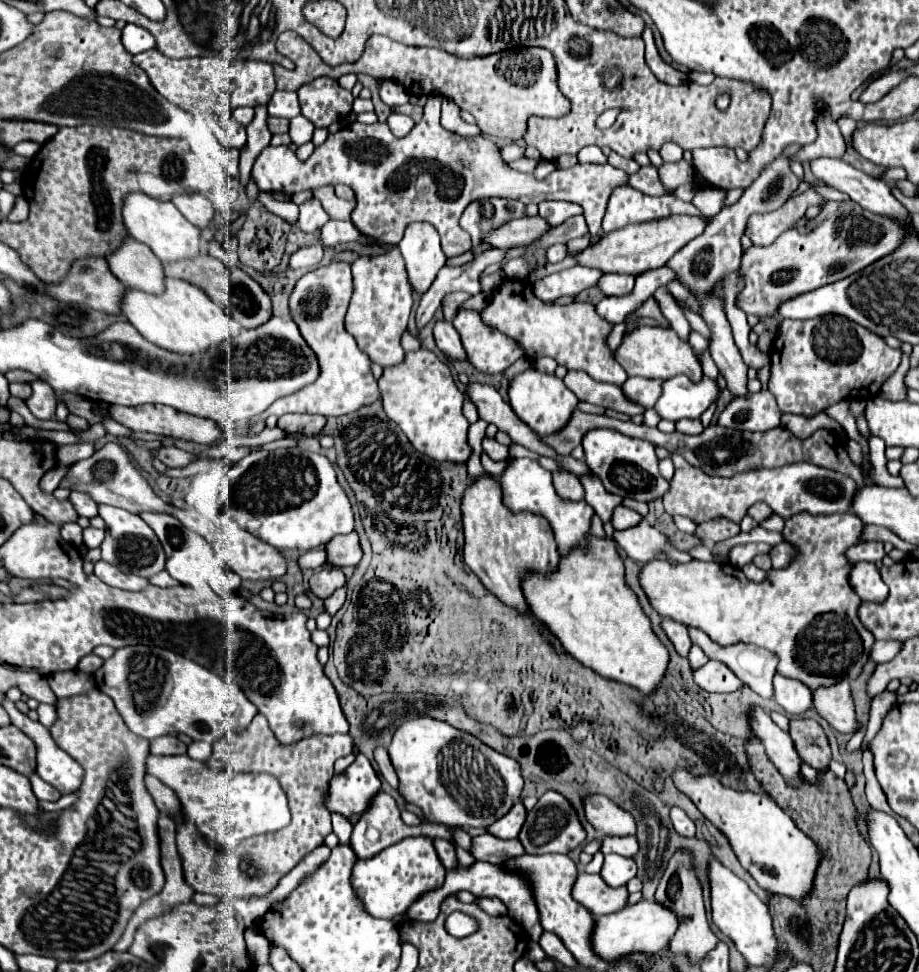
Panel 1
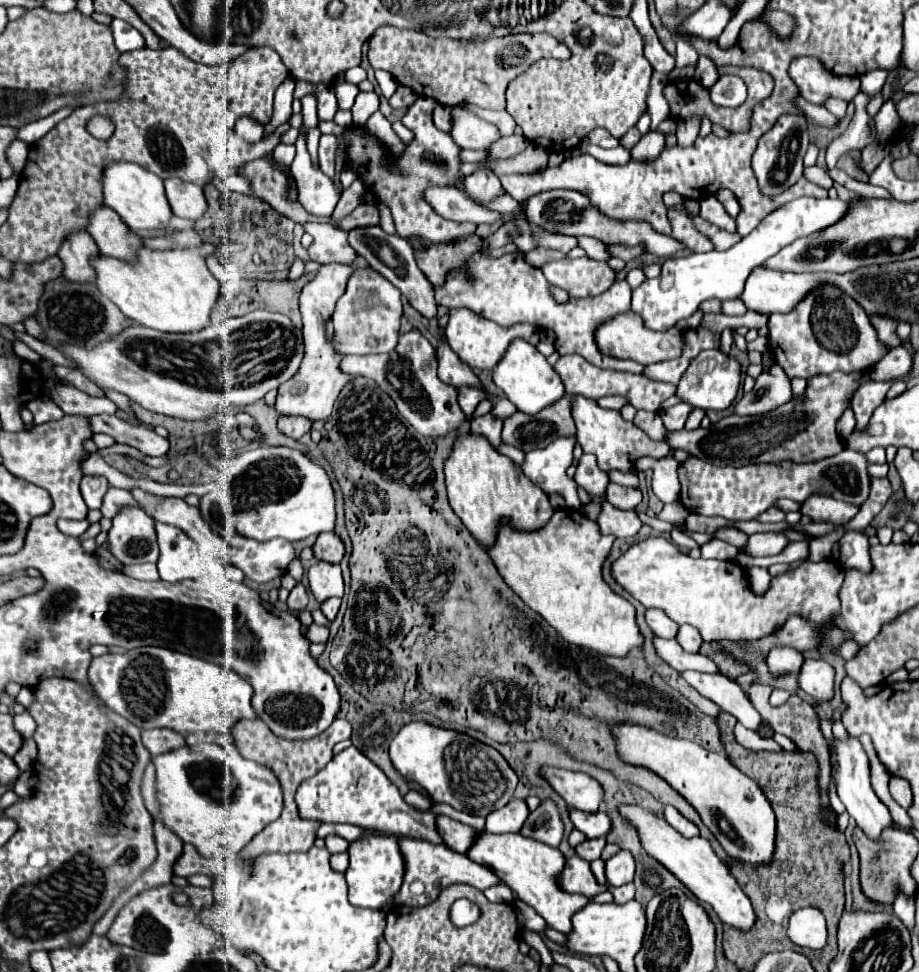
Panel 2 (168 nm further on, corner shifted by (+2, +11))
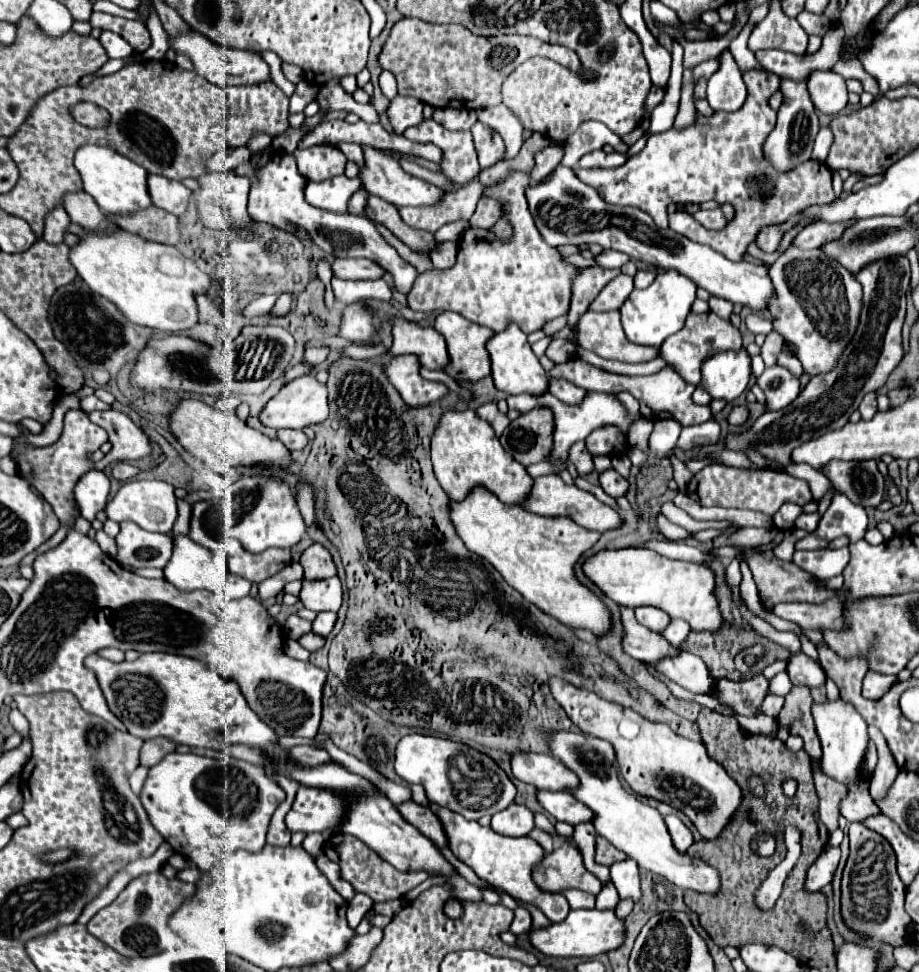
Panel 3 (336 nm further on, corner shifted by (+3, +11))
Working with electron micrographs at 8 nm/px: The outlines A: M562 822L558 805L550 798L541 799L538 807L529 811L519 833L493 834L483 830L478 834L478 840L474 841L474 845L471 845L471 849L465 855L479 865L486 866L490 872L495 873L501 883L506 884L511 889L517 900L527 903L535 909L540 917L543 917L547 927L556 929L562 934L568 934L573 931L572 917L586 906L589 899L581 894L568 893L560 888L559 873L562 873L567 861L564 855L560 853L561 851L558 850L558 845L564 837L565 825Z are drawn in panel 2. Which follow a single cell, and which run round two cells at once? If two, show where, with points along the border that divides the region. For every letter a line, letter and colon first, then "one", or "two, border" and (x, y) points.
A: two, border (519, 834), (538, 840), (557, 848)

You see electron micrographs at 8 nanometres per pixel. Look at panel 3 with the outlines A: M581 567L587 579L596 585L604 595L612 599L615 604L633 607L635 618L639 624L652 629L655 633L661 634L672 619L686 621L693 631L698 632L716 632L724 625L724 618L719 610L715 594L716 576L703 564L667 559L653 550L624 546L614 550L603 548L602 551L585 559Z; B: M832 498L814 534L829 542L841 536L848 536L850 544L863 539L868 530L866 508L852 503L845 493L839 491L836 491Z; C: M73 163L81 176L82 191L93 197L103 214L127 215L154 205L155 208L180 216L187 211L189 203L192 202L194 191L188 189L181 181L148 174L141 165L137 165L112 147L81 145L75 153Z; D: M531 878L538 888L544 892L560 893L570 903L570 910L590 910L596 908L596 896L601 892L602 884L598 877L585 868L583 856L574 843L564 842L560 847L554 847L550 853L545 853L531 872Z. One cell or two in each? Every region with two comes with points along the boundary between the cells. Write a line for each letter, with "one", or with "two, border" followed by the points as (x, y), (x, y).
A: two, border (634, 608), (640, 605), (657, 606), (662, 608), (671, 619)
B: one
C: two, border (148, 174), (146, 180), (147, 192), (153, 204)
D: two, border (560, 893), (566, 888), (573, 887), (596, 895)

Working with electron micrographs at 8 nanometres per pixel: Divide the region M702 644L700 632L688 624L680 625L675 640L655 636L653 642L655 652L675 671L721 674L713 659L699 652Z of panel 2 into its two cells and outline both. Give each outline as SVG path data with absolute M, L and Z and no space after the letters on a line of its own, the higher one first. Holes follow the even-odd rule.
M688 624L680 625L676 641L682 646L682 649L687 653L699 653L701 645L703 644L702 635L694 627Z
M655 636L653 642L655 652L666 664L675 671L697 671L697 673L721 674L718 665L715 665L710 656L703 653L687 653L678 641Z

